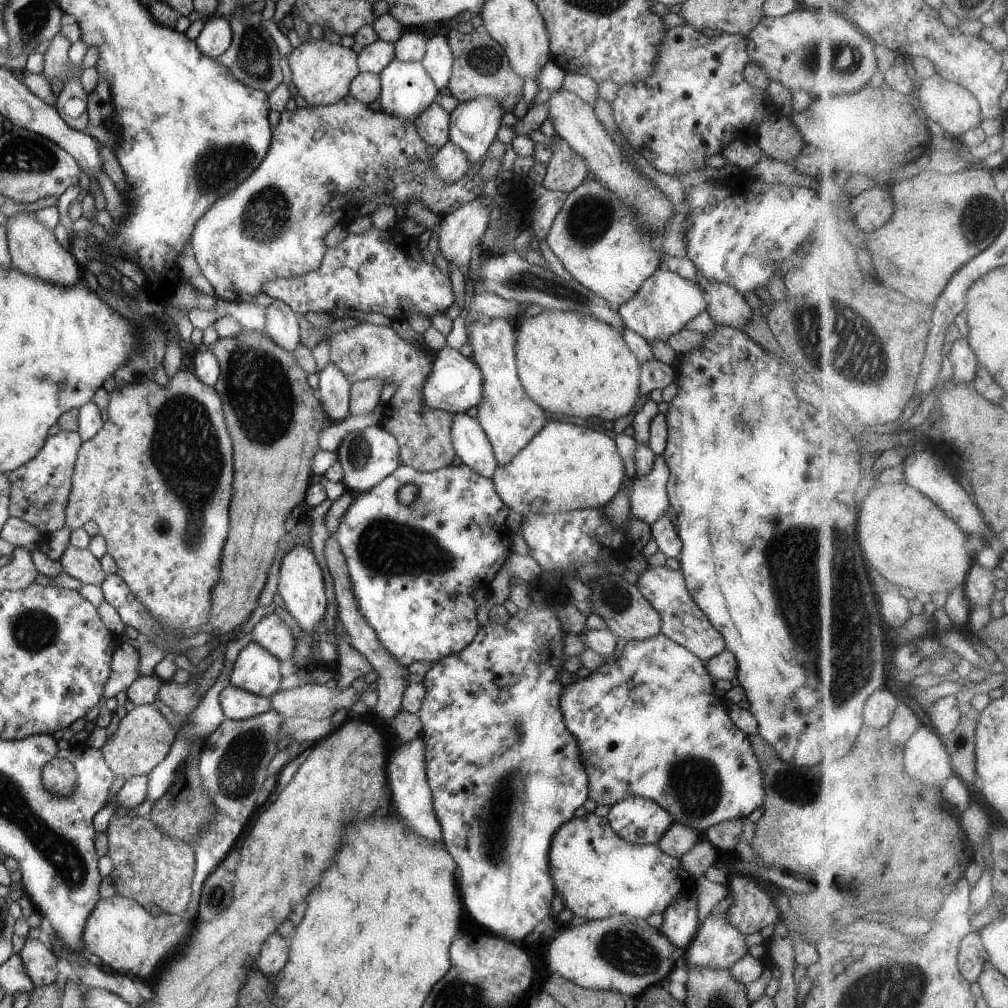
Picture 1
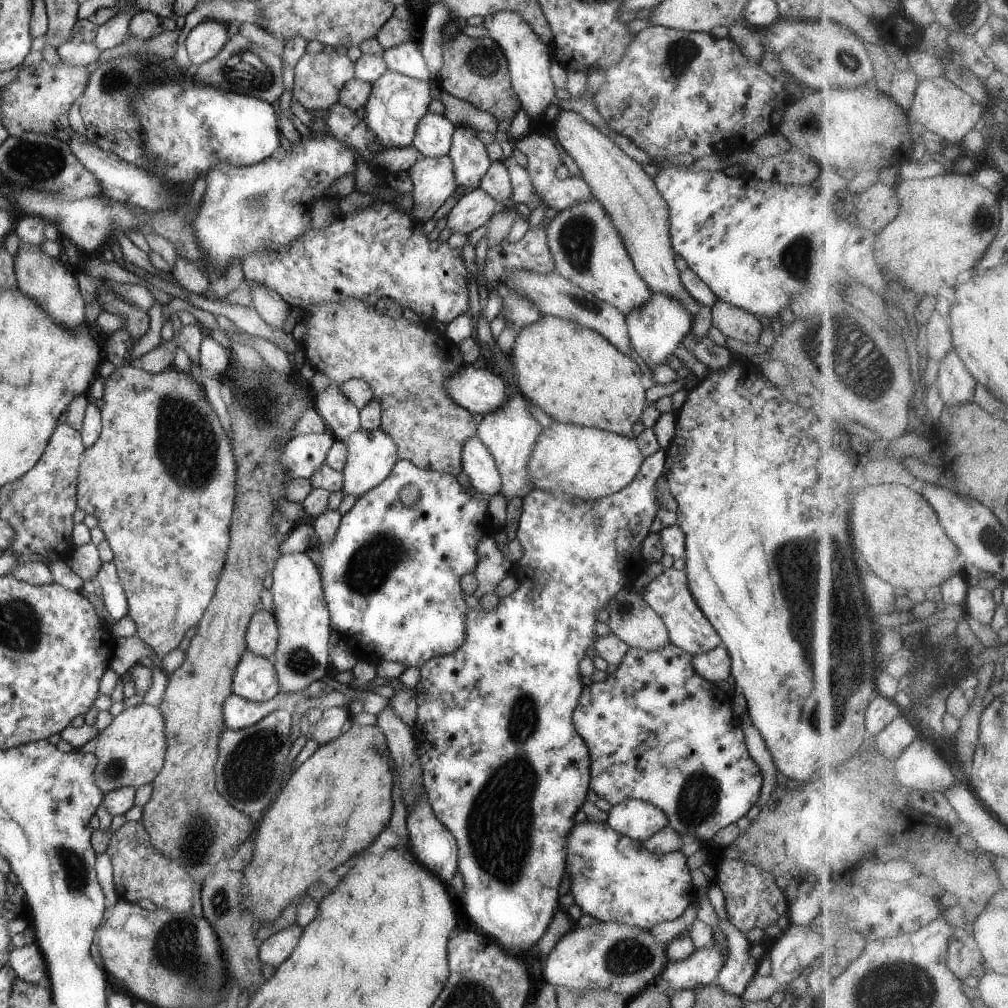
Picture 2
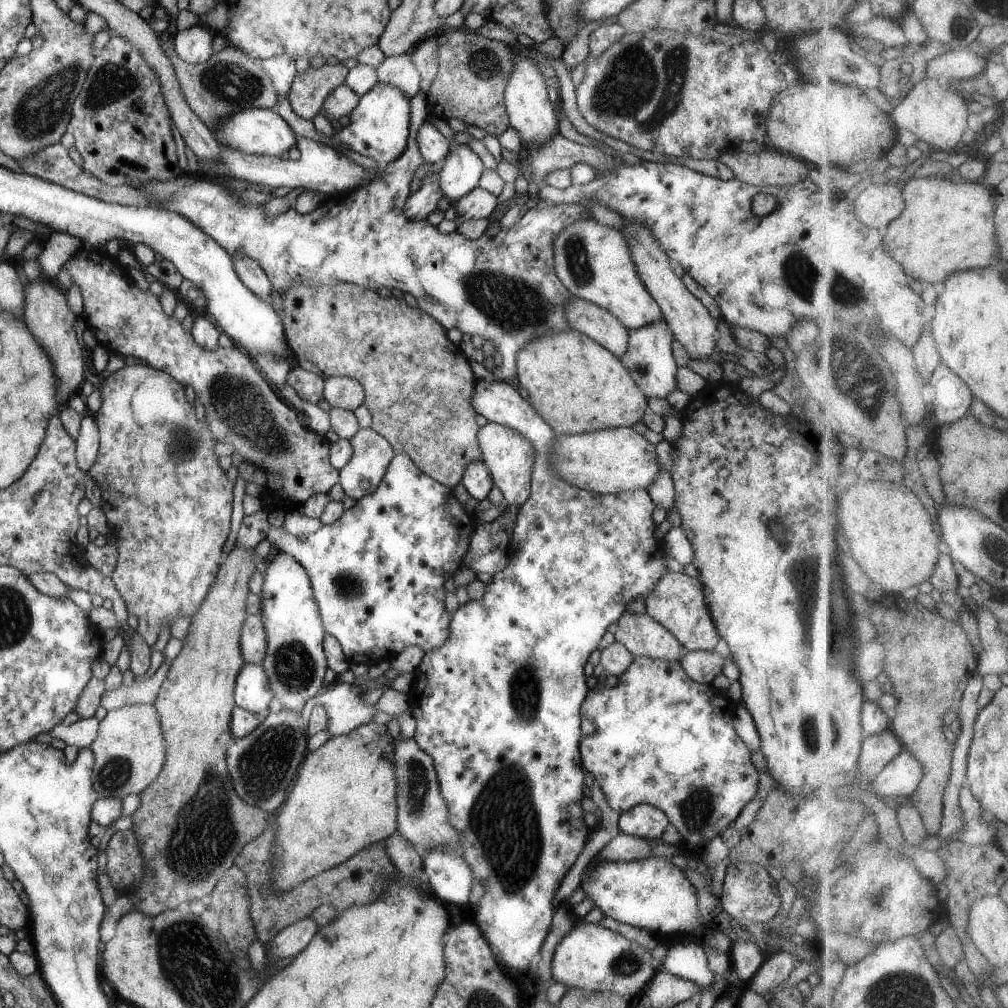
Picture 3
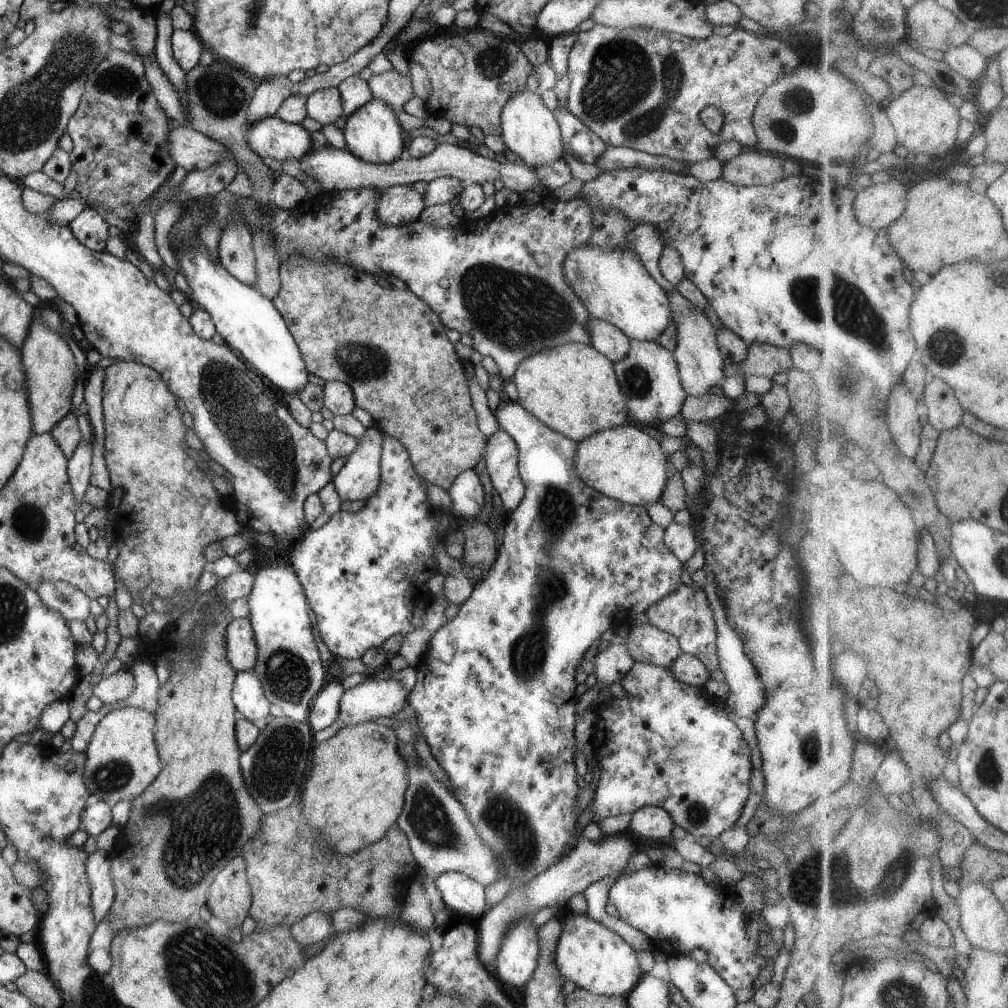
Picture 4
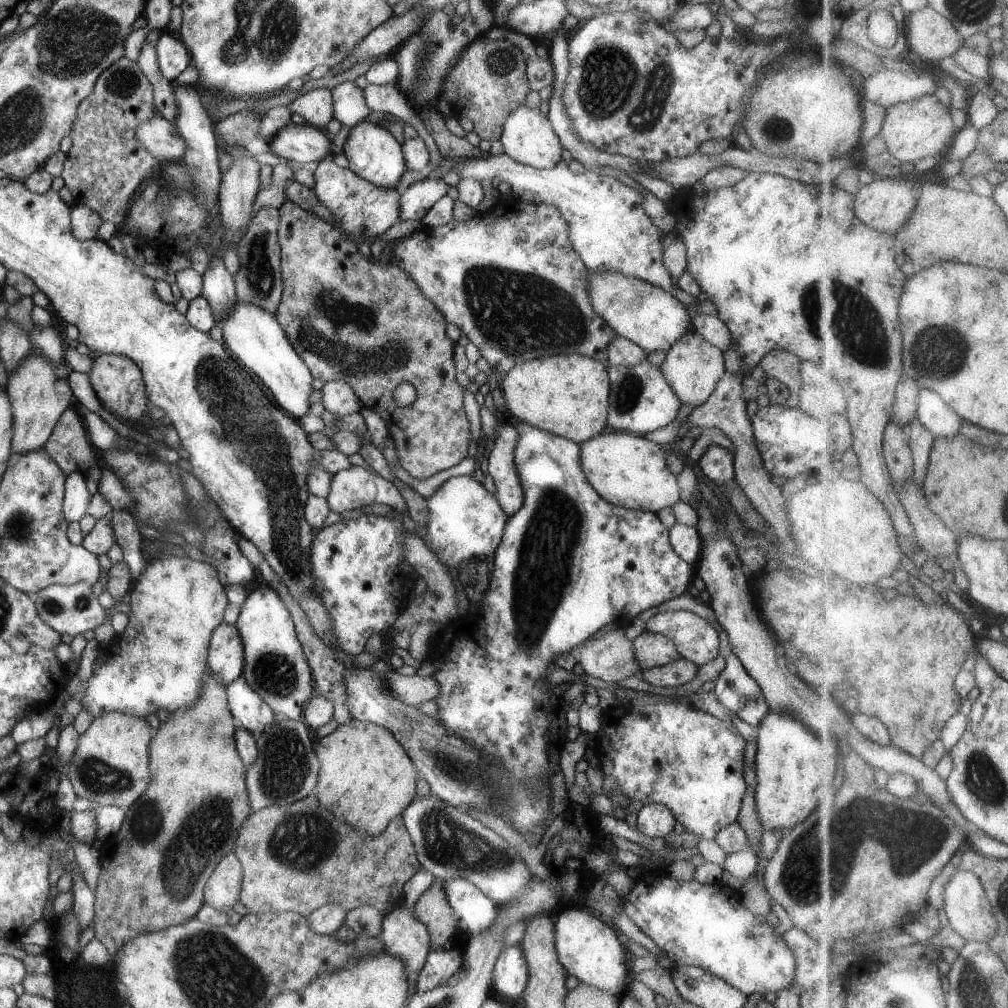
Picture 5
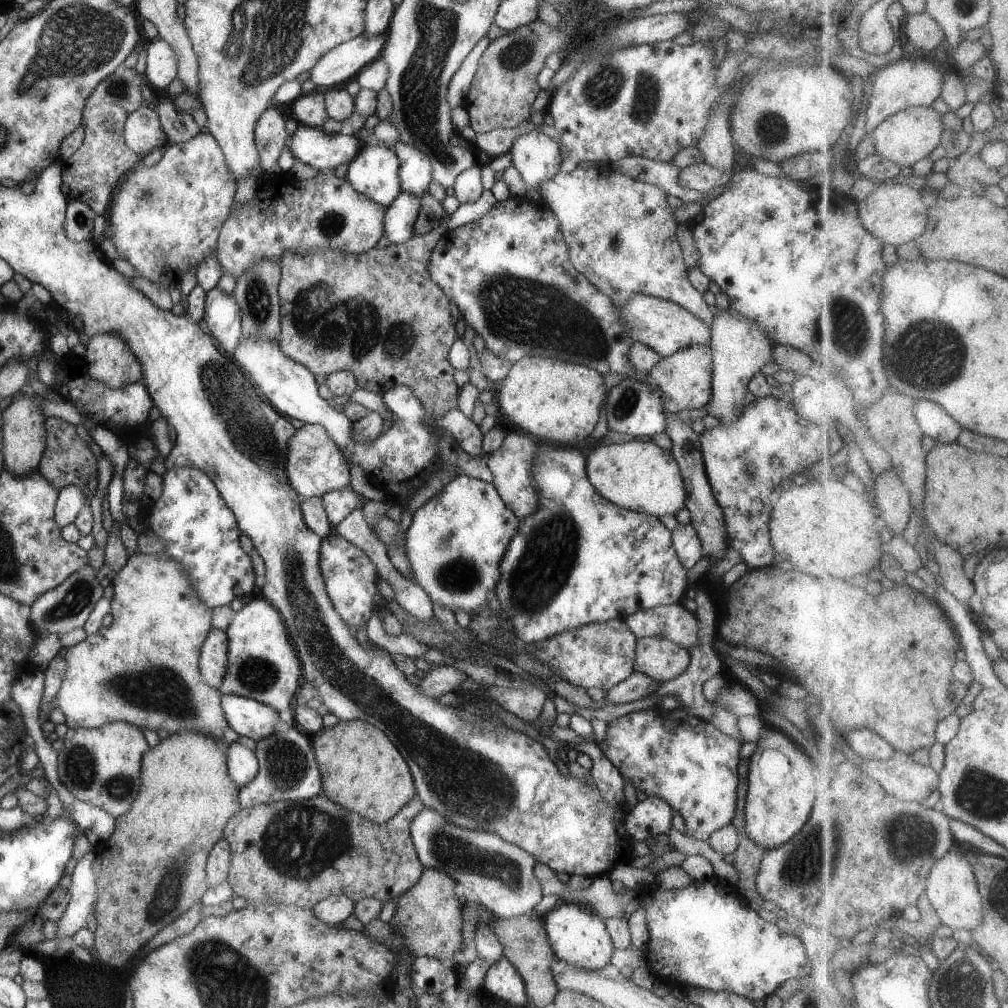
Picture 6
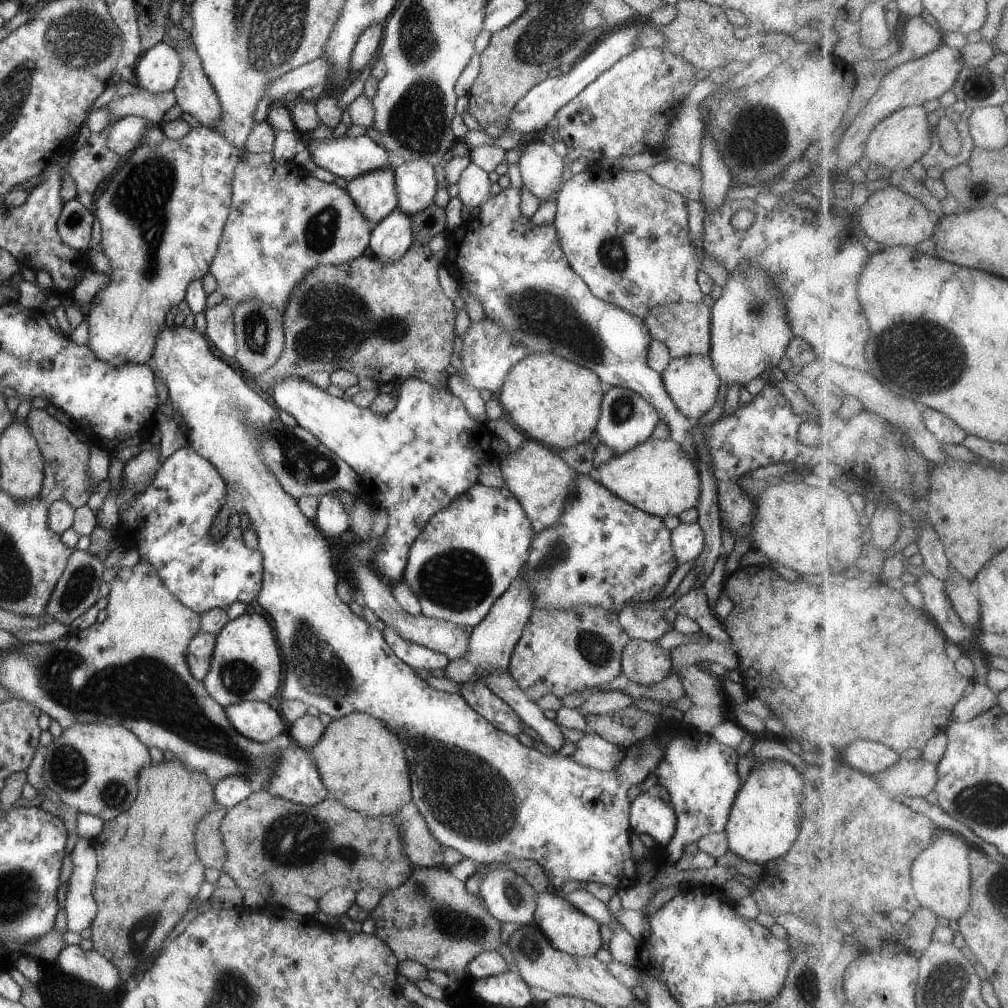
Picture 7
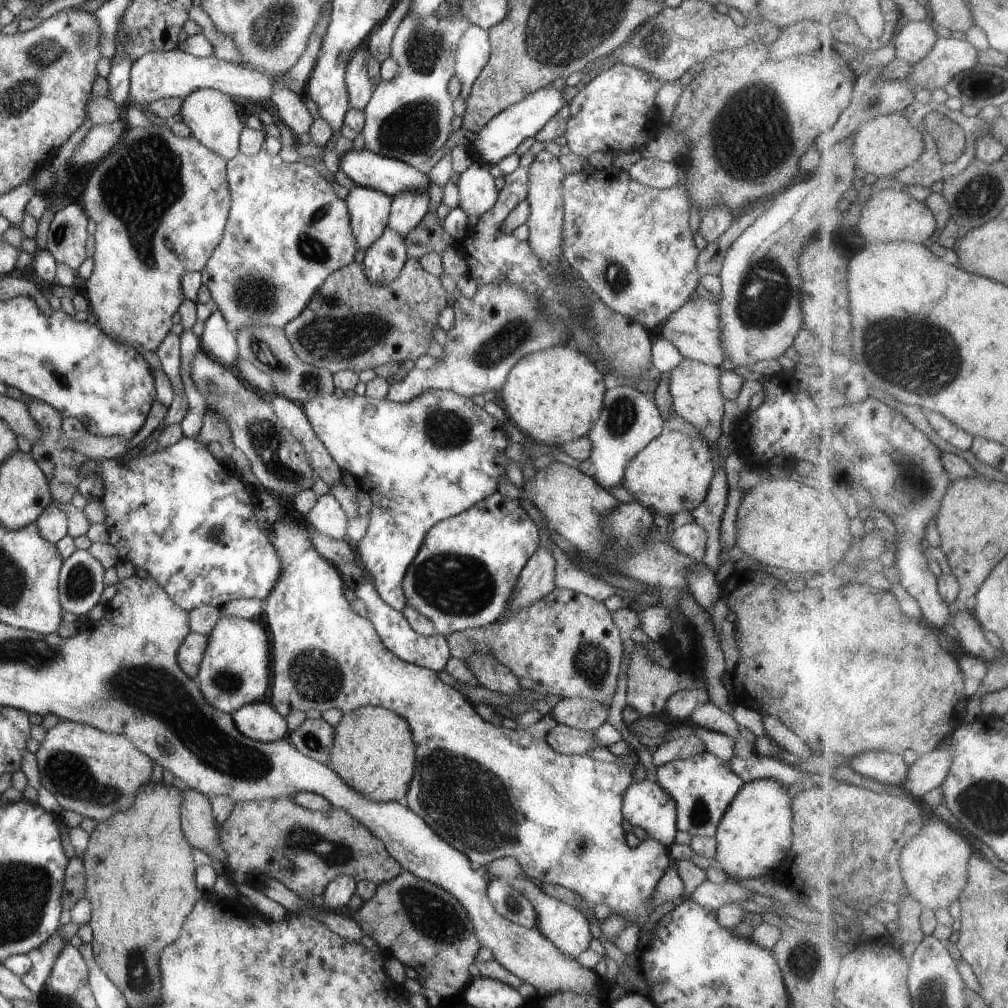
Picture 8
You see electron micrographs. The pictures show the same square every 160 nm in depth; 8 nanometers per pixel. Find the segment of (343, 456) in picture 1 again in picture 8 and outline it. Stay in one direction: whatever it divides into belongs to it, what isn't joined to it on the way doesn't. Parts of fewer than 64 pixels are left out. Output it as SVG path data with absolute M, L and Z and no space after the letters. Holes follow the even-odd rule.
M332 493L319 496L314 508L307 512L305 518L308 525L323 535L336 540L347 538L348 518Z

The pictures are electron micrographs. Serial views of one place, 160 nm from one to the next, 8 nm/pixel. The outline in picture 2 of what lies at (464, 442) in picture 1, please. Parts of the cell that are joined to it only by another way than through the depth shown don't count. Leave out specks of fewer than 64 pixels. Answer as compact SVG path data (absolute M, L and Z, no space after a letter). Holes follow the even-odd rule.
M477 434L466 440L461 454L461 464L472 488L491 496L501 492L501 476L494 457Z

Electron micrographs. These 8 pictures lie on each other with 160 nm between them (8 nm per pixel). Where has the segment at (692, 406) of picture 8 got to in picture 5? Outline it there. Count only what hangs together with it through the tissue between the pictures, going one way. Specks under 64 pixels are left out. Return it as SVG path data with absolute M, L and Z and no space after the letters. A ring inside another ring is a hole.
M691 330L676 344L672 344L670 350L666 352L664 362L658 368L681 404L690 404L696 408L708 401L718 380L724 376L725 362L722 352L716 346L709 344L698 332Z

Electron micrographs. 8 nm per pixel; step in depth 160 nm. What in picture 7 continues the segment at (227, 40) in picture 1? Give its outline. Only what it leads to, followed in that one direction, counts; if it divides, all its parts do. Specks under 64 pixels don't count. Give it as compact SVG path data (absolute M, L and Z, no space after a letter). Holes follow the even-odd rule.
M162 41L143 53L133 73L139 89L150 93L173 91L182 76L182 60L173 46Z

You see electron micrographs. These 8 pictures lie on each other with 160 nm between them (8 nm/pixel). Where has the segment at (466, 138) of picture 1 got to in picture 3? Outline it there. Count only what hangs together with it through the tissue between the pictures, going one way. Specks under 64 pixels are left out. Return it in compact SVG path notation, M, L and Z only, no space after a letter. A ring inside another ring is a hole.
M453 144L439 172L440 190L453 204L478 187L484 170L480 156L470 146Z

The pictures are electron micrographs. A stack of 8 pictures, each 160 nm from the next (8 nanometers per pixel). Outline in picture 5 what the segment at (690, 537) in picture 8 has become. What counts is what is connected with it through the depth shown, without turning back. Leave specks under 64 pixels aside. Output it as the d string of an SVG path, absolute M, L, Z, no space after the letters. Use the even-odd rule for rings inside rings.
M678 522L670 528L669 540L677 556L695 568L701 559L702 547L702 541L696 527Z

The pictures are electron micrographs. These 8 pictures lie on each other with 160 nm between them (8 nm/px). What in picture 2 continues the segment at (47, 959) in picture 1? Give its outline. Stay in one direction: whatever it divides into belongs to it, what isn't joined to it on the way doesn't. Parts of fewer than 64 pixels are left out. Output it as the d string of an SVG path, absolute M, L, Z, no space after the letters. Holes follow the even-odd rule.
M28 941L21 948L12 948L7 964L14 969L18 979L51 988L45 958L35 941Z

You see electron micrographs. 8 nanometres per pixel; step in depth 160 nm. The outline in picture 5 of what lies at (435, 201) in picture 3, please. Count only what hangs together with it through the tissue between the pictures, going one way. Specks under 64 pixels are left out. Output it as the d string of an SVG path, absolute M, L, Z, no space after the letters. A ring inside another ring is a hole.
M331 157L322 160L314 172L314 194L327 210L340 223L344 234L352 239L359 252L371 256L373 241L381 237L400 218L400 194L394 188L378 188L368 180L358 178L349 168L340 168Z

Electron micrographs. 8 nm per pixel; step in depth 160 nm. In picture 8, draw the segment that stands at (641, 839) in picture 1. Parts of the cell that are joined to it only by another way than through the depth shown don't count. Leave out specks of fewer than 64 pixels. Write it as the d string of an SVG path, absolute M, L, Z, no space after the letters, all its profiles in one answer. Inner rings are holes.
M644 780L630 784L624 793L621 811L628 827L640 826L649 838L667 848L675 841L676 805L657 782Z

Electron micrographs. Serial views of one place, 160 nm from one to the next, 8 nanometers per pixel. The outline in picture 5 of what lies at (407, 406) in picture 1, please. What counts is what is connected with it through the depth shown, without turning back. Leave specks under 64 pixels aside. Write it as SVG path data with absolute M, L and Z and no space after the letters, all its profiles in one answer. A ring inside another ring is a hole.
M286 200L279 209L279 228L277 231L277 238L281 247L281 280L283 284L283 294L280 305L276 310L275 318L278 324L284 328L294 352L300 356L300 359L310 373L313 379L320 378L325 383L341 379L348 382L352 386L352 390L356 394L358 400L365 408L372 408L376 410L382 420L386 420L388 426L388 433L394 441L396 452L398 455L399 464L410 474L418 480L426 480L434 474L438 474L443 470L452 468L458 463L462 462L464 458L474 452L473 442L471 441L470 422L468 416L463 408L463 393L464 389L456 382L456 368L452 360L454 343L446 336L447 323L442 315L442 312L436 308L436 304L432 300L428 300L428 296L420 290L418 284L406 274L406 270L402 270L398 264L392 264L391 261L381 263L378 258L373 255L364 256L357 248L357 244L347 237L340 230L327 224L320 217L309 211L302 210L300 206L293 204L290 200ZM398 384L410 384L417 393L417 398L412 406L408 408L400 408L394 402L394 388Z

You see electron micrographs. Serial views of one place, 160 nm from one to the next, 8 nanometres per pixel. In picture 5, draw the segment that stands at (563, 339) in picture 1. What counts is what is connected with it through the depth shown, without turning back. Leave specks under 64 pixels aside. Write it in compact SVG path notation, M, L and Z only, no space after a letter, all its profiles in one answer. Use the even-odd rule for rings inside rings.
M564 354L514 366L499 380L510 416L578 445L604 432L611 384L607 366L584 354Z

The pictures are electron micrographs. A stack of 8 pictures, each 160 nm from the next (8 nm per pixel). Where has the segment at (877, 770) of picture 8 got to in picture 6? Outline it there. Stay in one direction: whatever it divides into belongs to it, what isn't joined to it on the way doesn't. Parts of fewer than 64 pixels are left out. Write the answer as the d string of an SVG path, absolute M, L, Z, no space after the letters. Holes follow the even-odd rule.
M854 730L848 734L848 747L860 755L863 759L888 760L892 759L897 749L882 736L878 736L878 732L874 730Z

